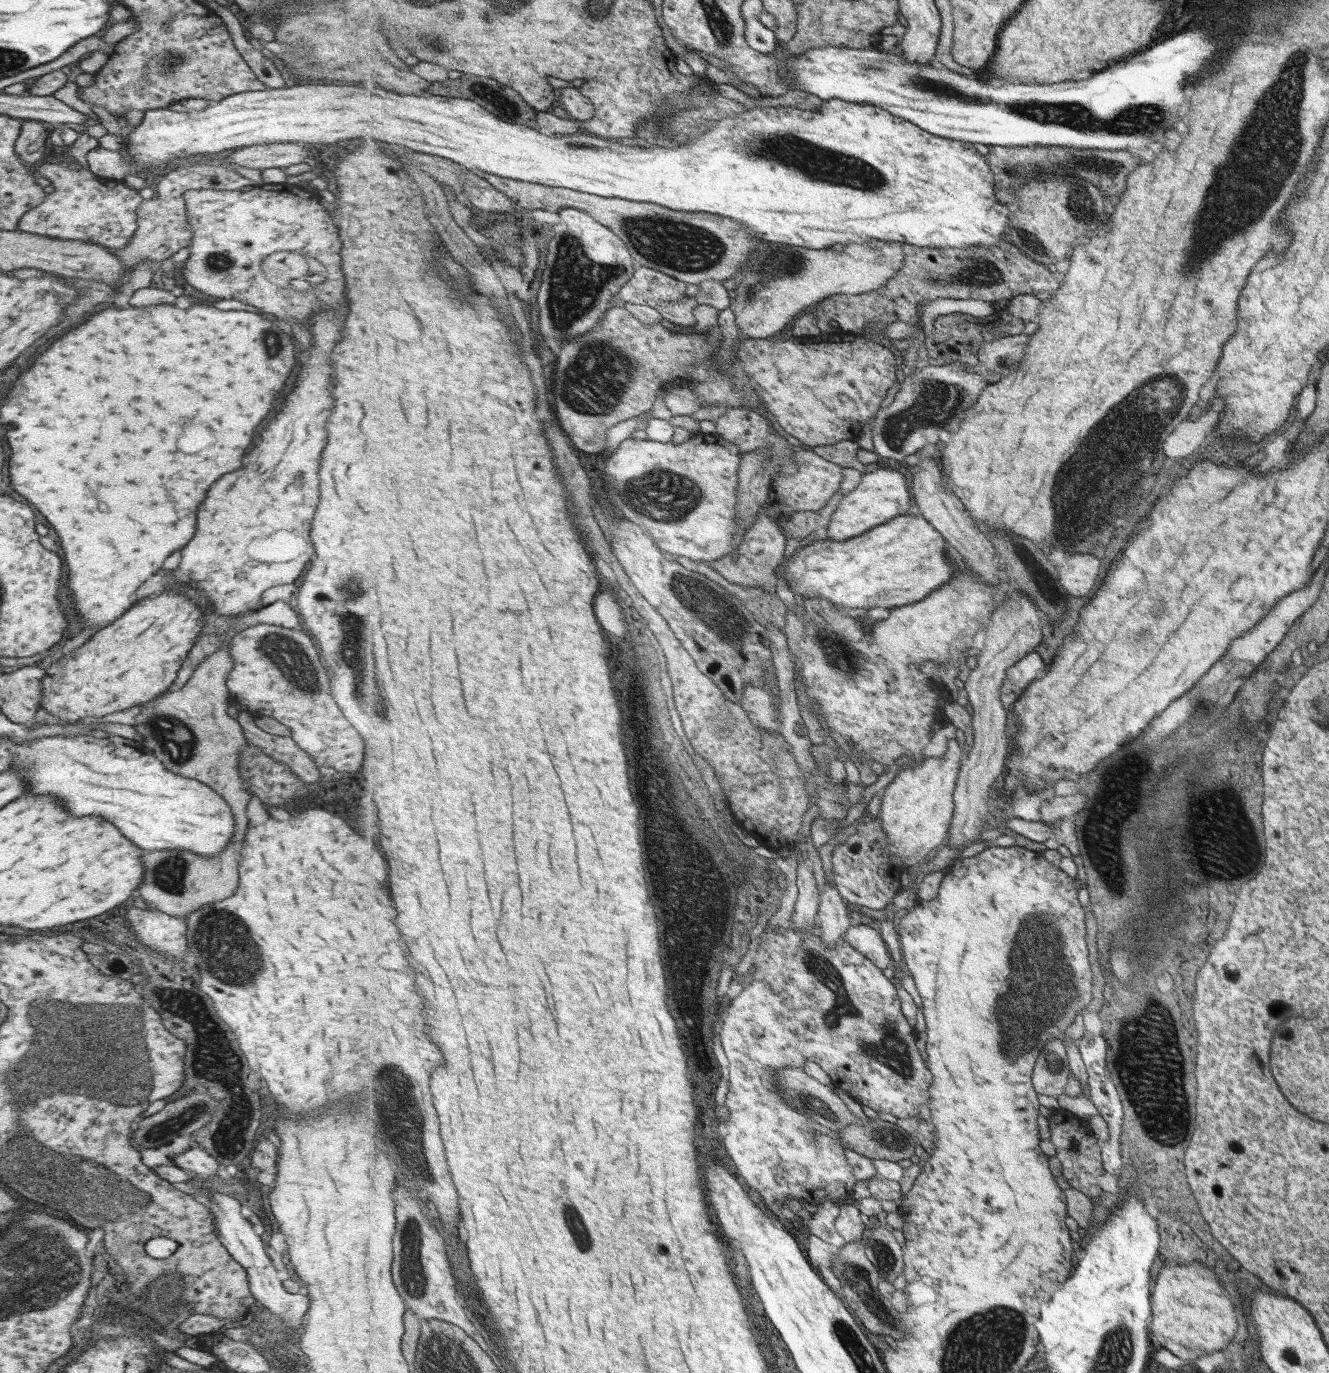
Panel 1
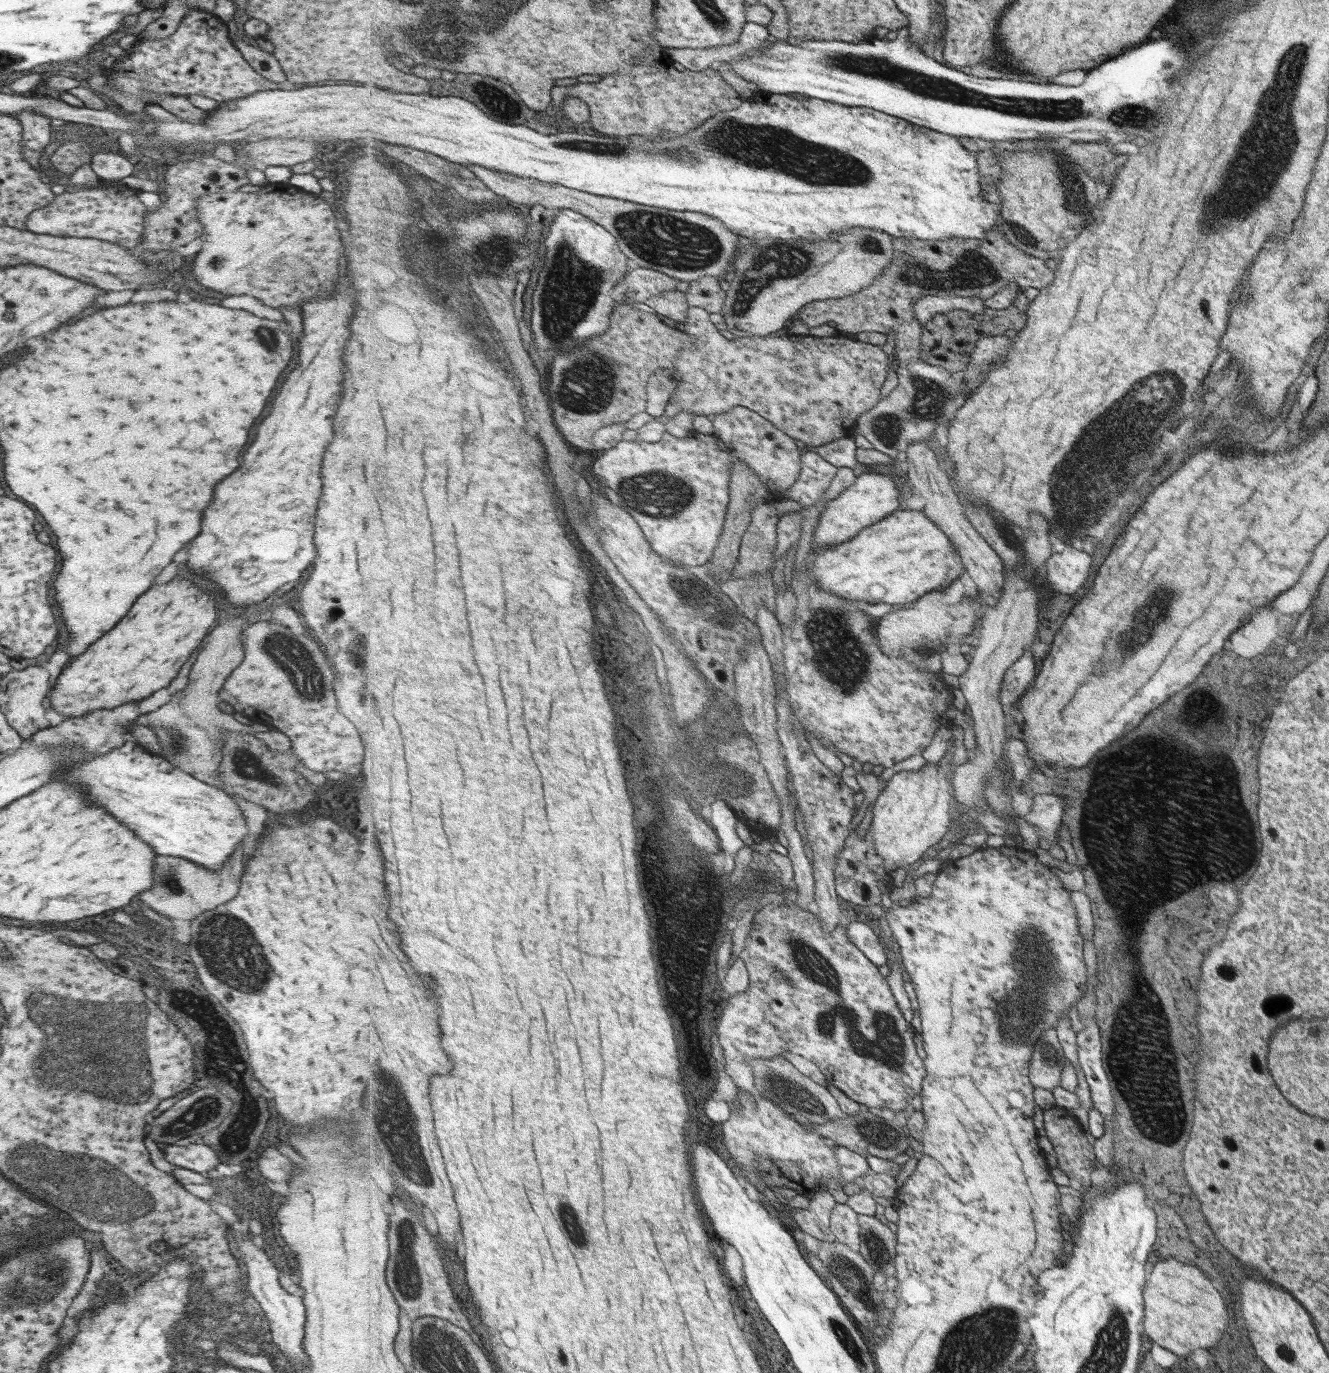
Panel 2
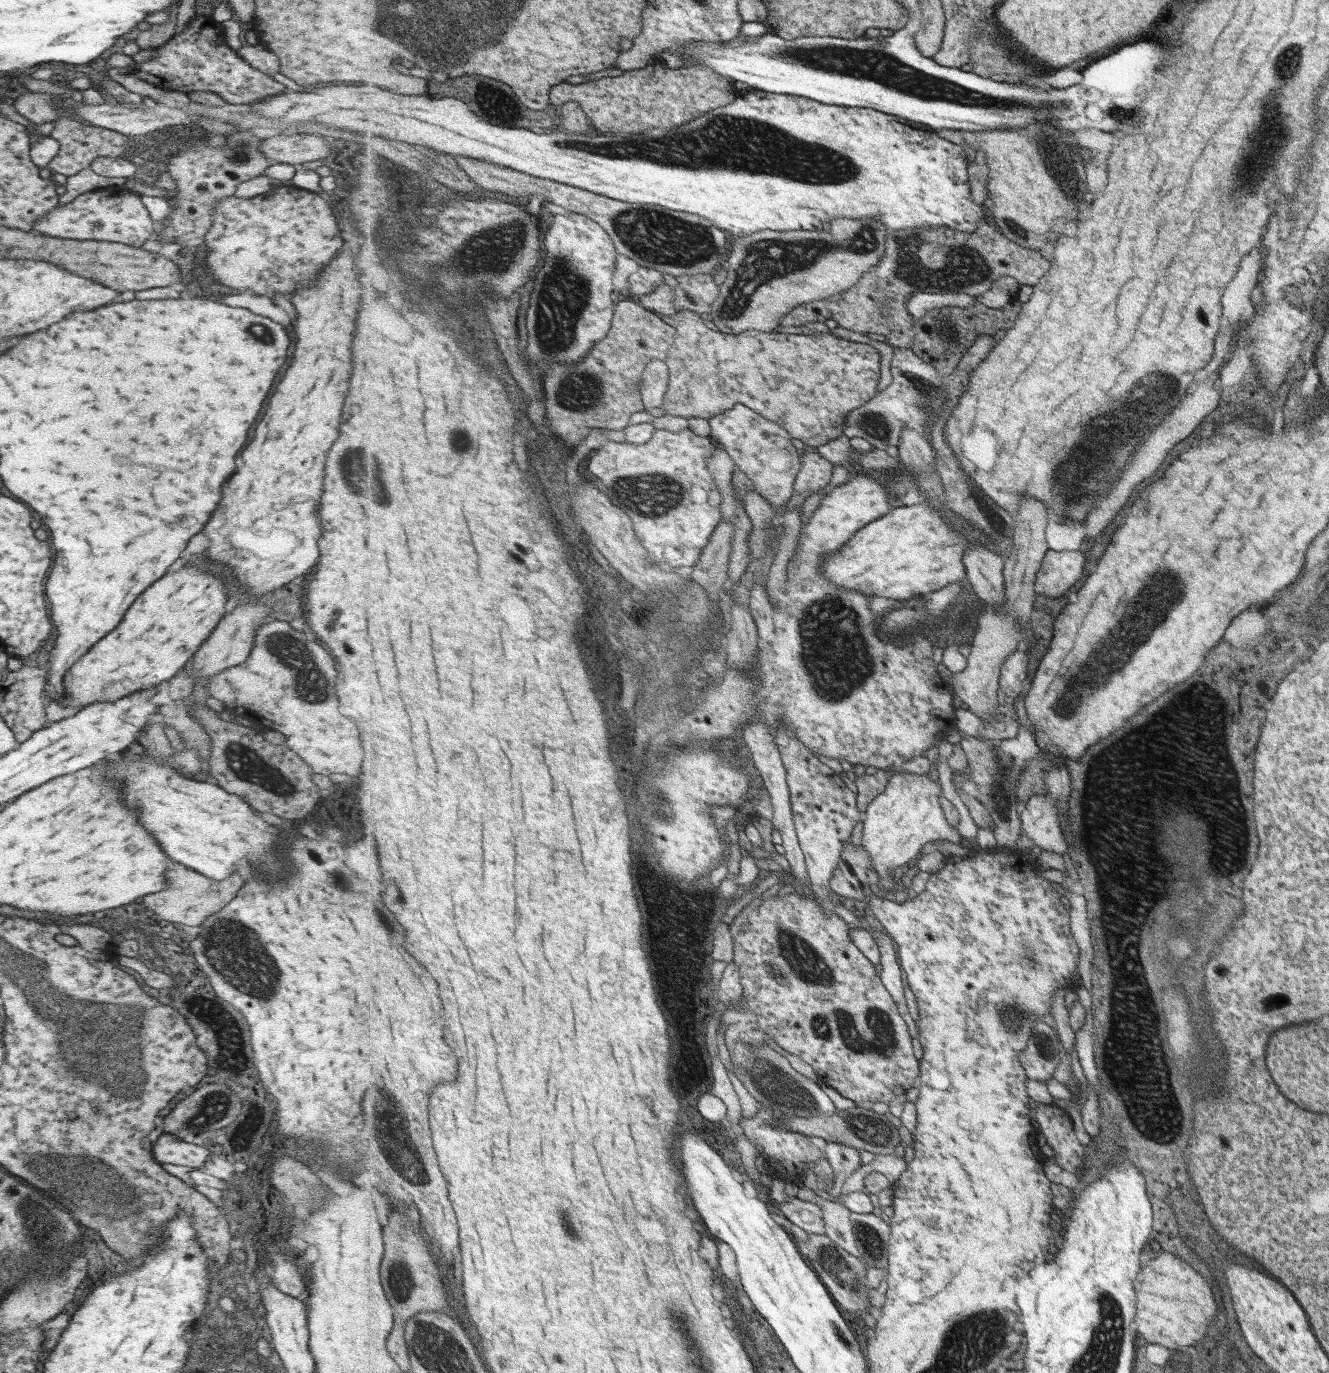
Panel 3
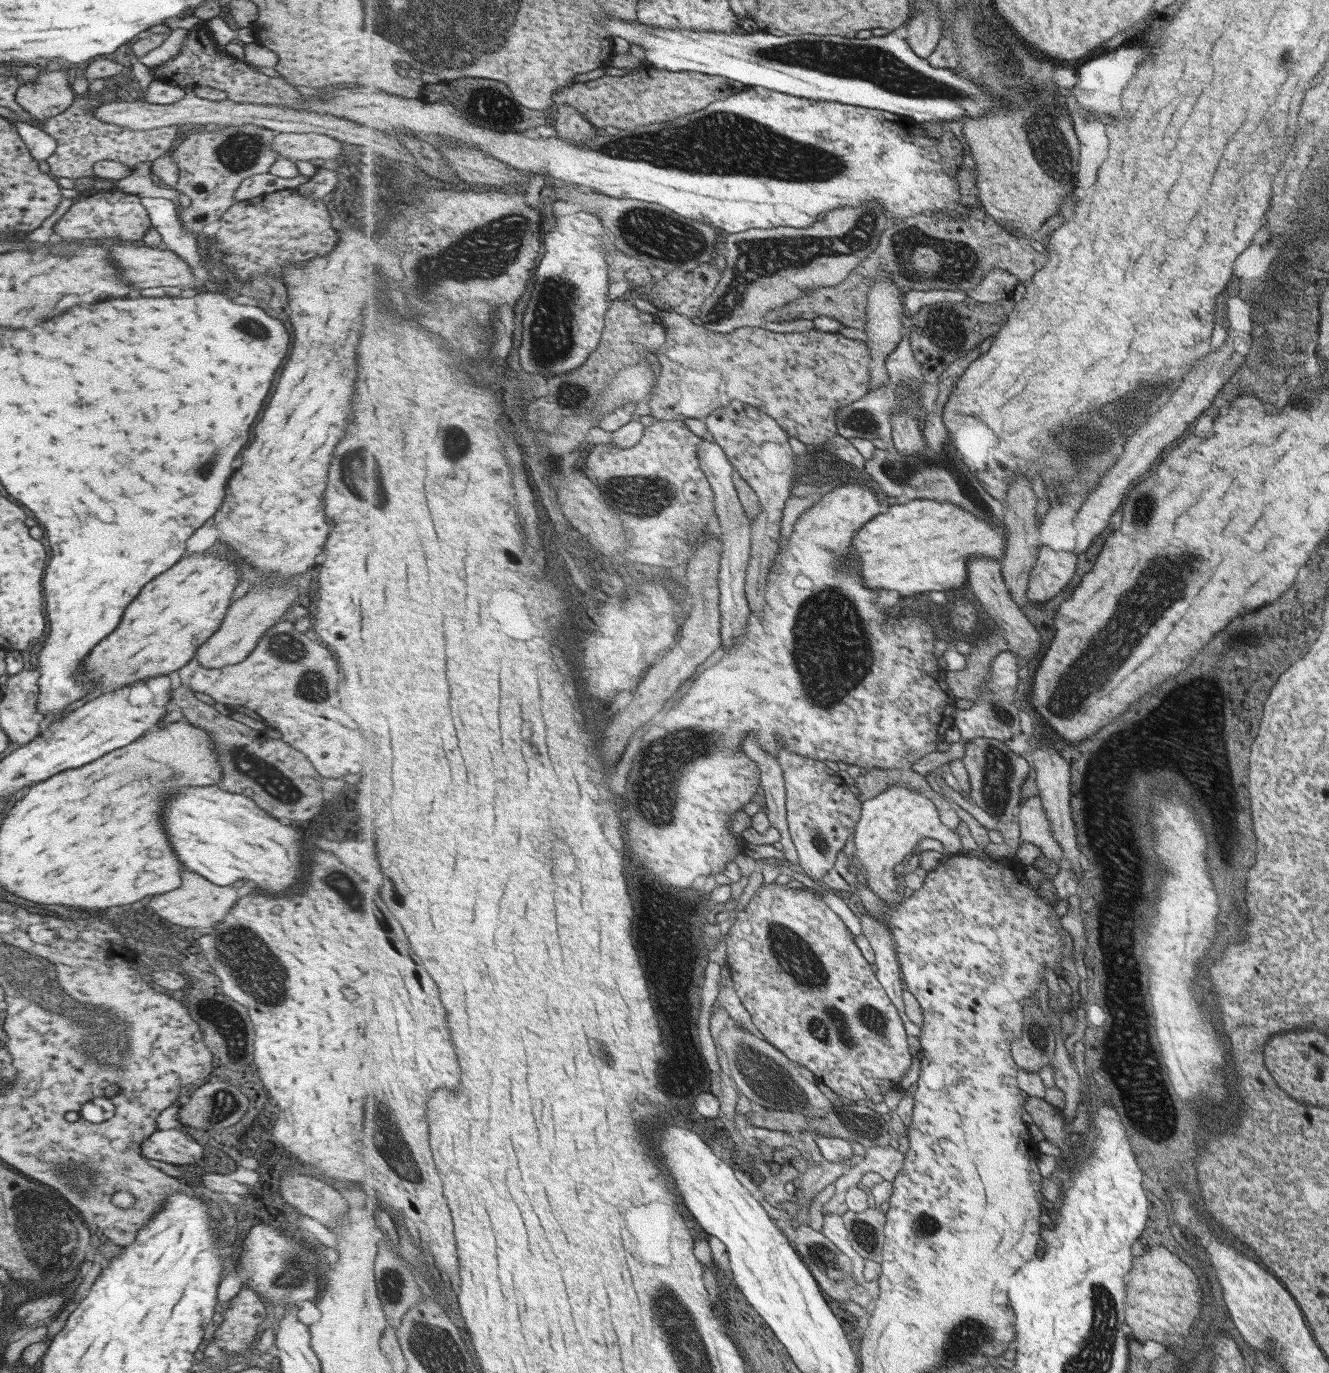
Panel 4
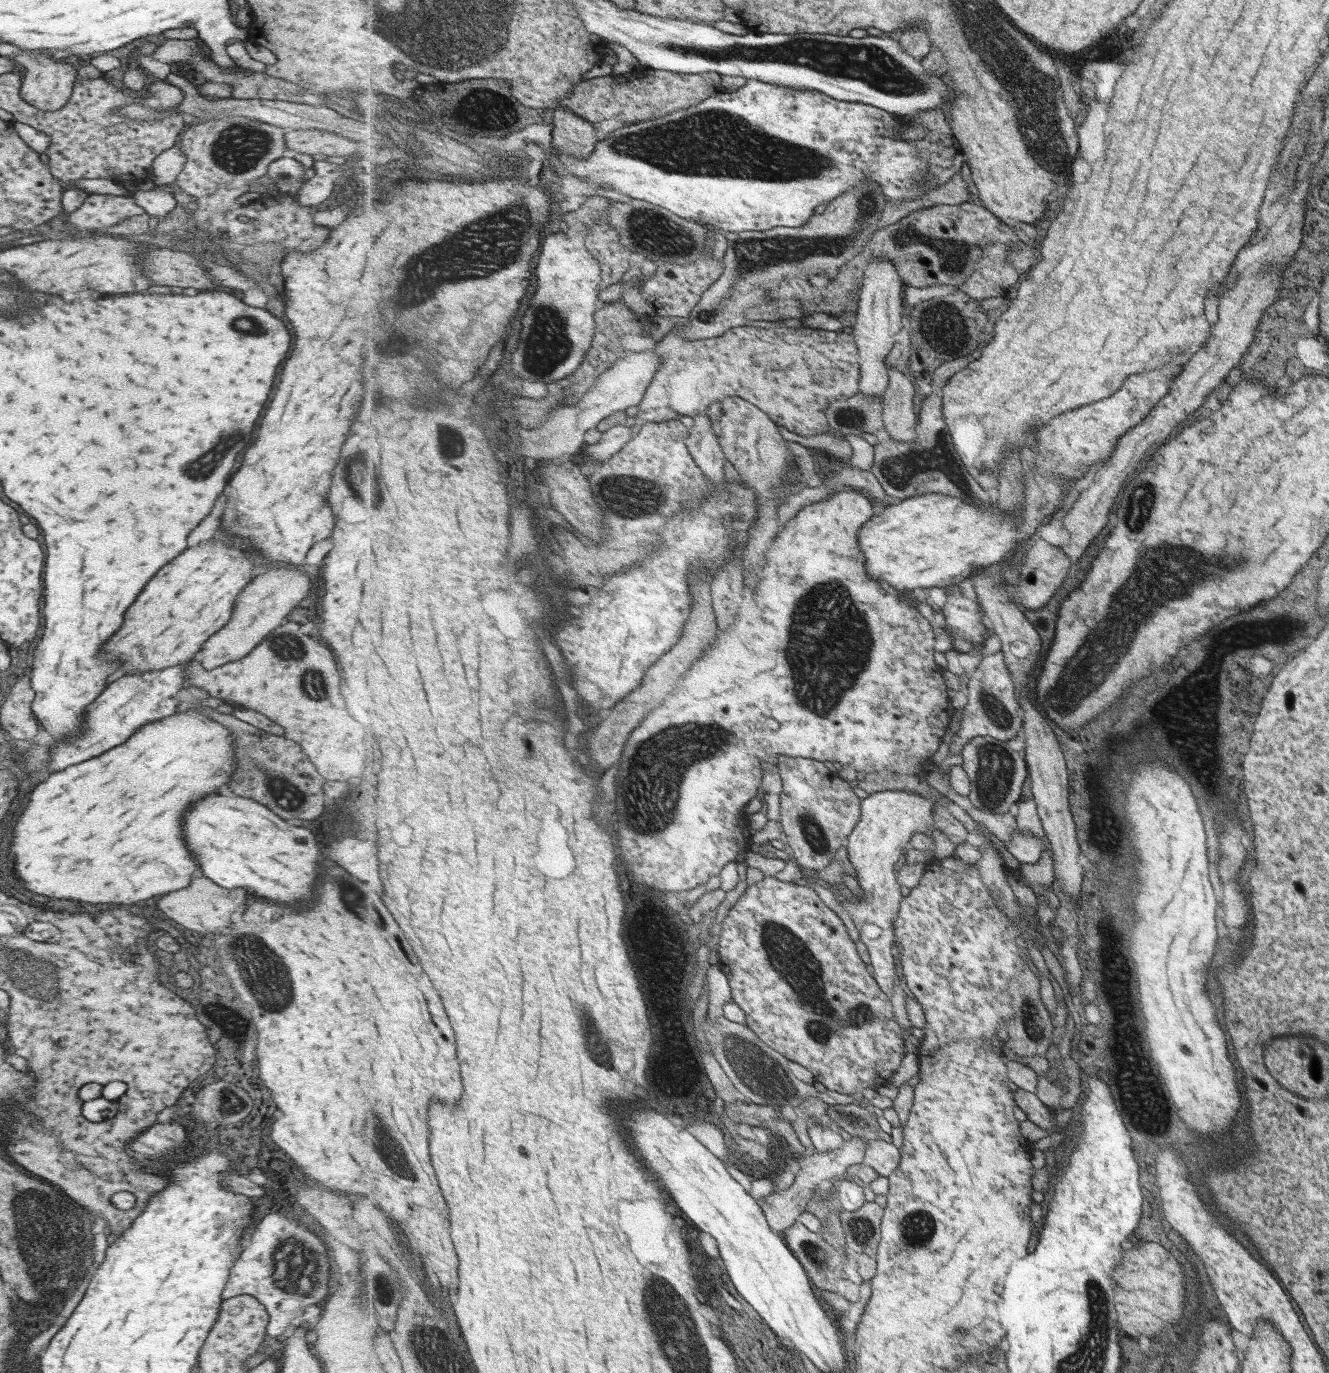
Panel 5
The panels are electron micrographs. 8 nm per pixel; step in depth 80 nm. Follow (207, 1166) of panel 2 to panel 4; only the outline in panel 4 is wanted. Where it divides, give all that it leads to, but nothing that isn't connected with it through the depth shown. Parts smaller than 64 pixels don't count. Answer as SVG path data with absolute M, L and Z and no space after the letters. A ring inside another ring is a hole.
M157 1129L141 1143L140 1153L145 1159L185 1167L200 1162L205 1150L182 1130Z

